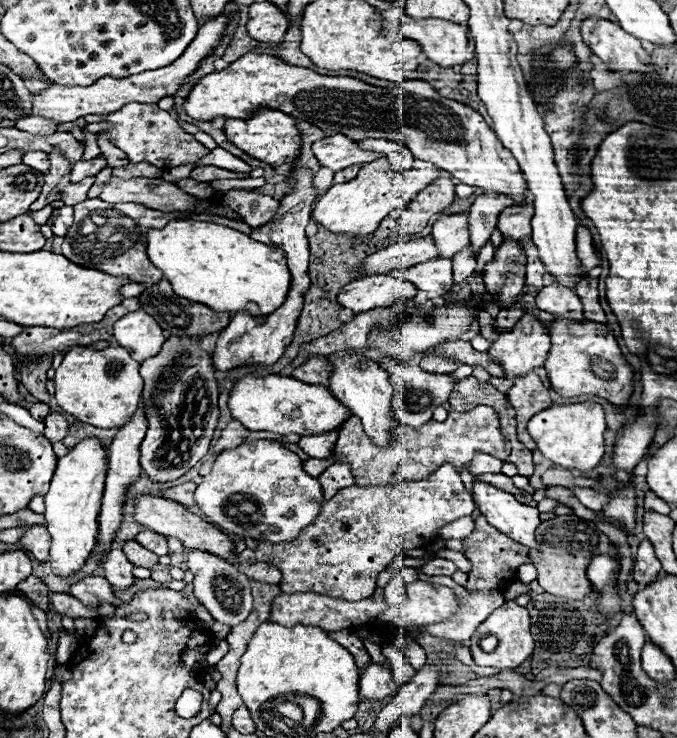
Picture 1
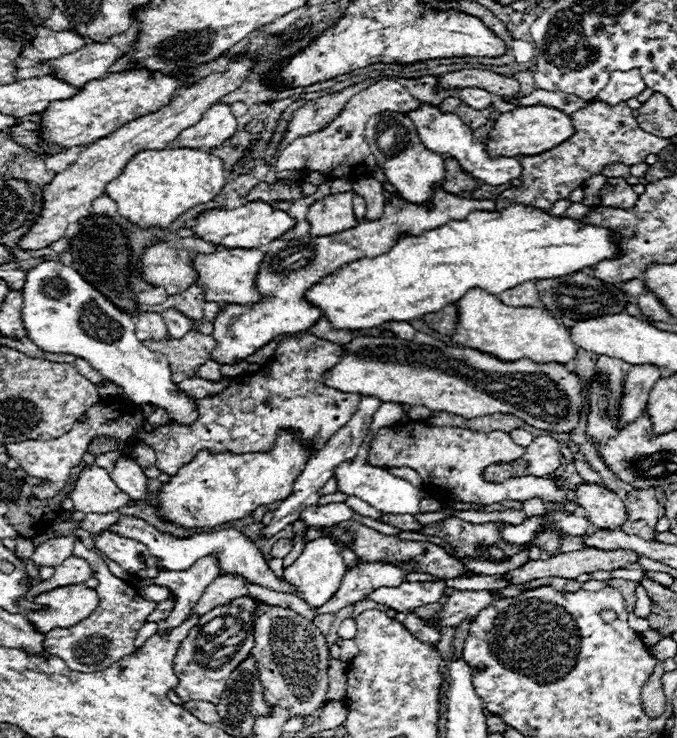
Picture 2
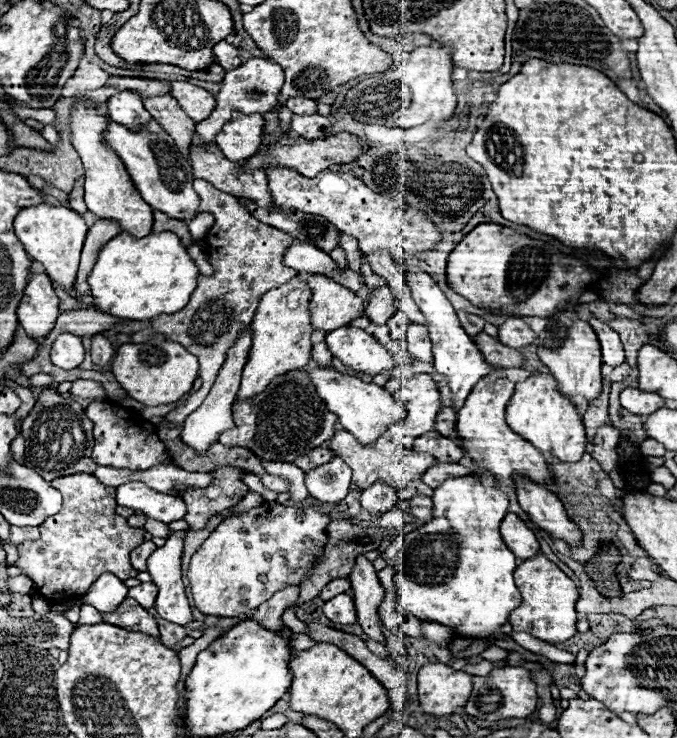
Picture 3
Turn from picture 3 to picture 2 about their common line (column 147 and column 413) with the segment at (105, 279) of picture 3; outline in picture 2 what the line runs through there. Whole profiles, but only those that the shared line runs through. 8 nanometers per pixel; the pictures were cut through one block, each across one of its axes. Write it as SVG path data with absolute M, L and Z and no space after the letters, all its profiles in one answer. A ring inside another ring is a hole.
M510 206L500 212L472 212L464 220L448 220L444 226L428 230L420 236L402 238L392 250L376 258L360 258L344 264L334 274L306 290L306 300L322 310L336 330L364 330L384 322L408 322L422 318L444 304L458 302L468 288L482 288L500 294L516 284L540 280L544 276L566 276L584 268L592 268L600 260L612 258L618 246L610 242L610 230L580 224L570 218L556 218L528 206Z

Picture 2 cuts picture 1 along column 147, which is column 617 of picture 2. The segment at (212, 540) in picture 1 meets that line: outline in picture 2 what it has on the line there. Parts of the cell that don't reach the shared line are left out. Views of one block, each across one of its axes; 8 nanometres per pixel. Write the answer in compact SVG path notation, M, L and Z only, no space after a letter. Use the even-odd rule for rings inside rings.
M580 484L576 504L586 510L586 518L596 528L618 528L626 520L624 502L602 484Z

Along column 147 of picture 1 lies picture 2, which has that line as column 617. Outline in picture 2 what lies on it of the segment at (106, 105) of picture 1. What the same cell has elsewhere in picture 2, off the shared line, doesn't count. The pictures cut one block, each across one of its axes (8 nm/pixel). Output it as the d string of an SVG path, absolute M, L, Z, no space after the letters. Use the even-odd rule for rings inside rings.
M636 70L612 72L608 84L600 90L598 100L608 104L608 106L612 106L612 104L636 98L644 90L646 90L646 84L644 84L640 72L636 72Z

